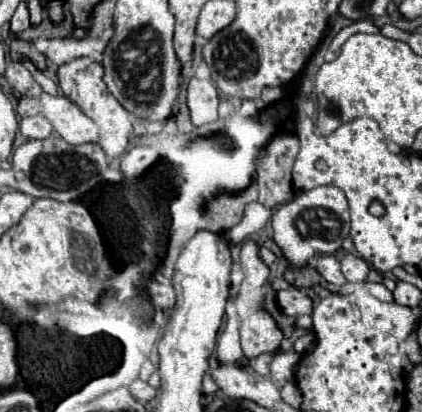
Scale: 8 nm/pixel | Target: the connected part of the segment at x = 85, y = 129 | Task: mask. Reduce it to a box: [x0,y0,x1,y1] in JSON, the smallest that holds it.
[40,95,100,145]

